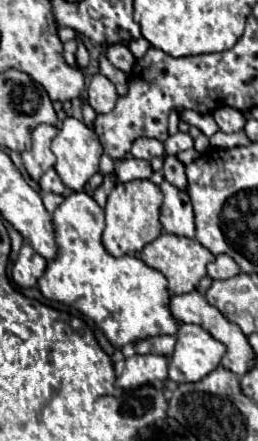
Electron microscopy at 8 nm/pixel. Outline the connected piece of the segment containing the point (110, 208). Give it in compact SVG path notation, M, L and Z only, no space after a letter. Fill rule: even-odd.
M129 181L129 183L117 183L113 191L107 197L105 205L105 229L103 229L103 245L113 257L121 255L135 255L139 253L147 243L155 241L161 233L161 221L159 221L159 207L161 207L163 195L157 185L151 181Z

